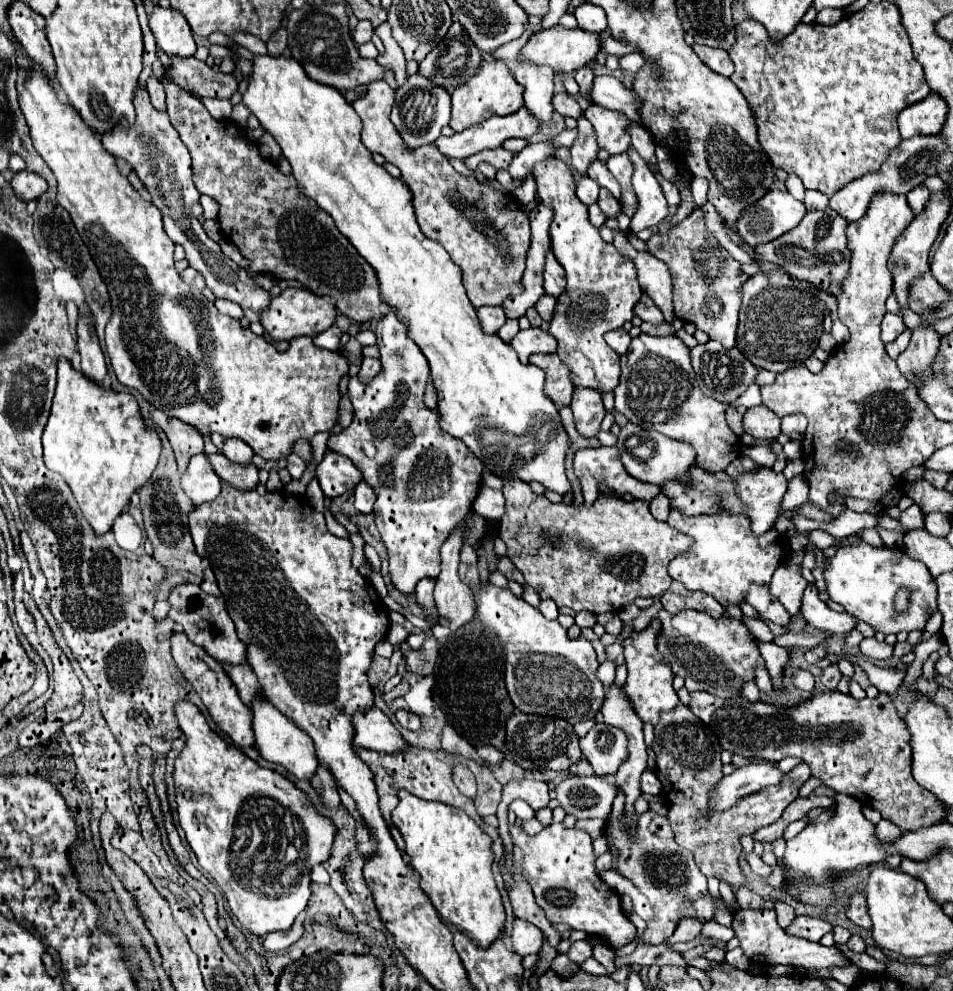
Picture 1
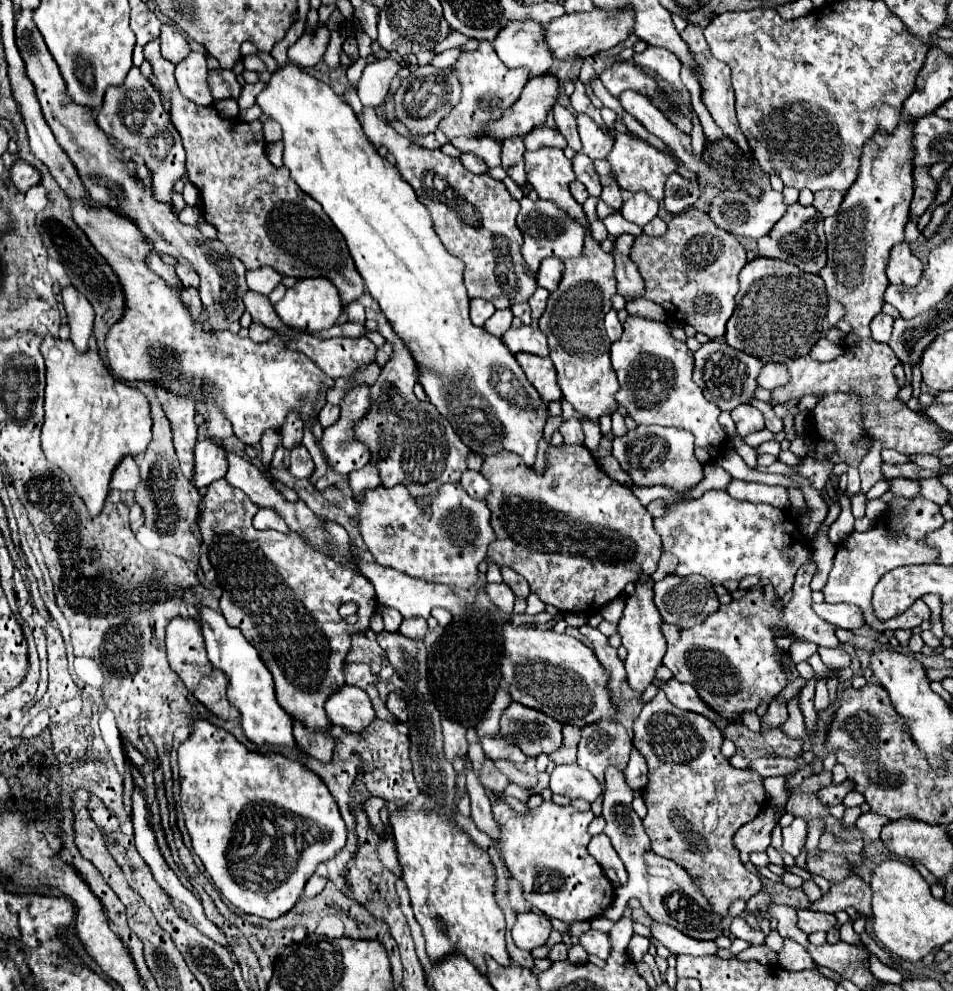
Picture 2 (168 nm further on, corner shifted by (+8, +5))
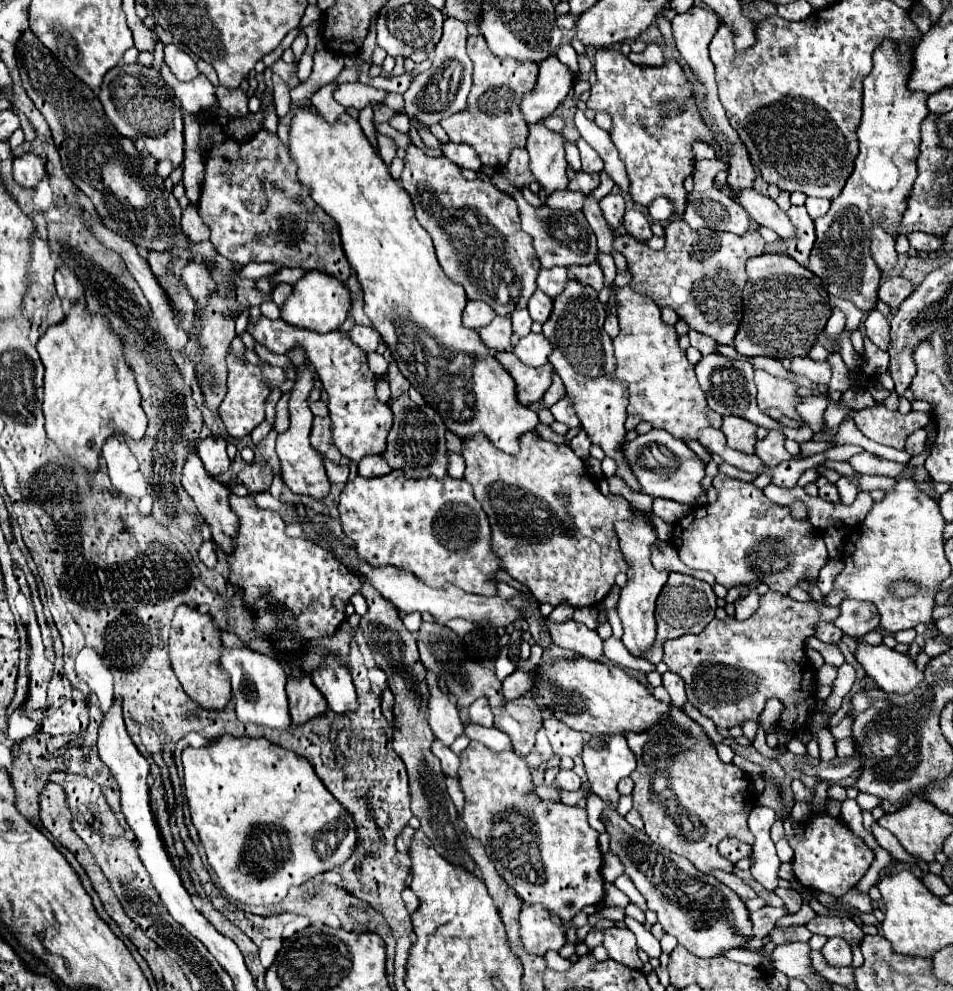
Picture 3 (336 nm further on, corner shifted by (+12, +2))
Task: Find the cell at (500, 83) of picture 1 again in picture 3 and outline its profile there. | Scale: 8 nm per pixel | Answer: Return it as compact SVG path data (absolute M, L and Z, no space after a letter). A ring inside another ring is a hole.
M482 34L468 38L468 56L474 64L474 84L468 96L468 106L460 114L452 114L440 126L446 130L452 142L468 144L478 152L482 164L502 168L514 146L526 146L528 126L520 118L520 100L532 90L538 74L538 64L534 62L508 62L496 58Z

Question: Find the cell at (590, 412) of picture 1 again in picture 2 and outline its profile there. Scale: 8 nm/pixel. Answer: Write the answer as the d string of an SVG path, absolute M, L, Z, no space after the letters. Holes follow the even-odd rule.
M582 419L582 429L584 429L584 435L586 435L584 445L586 445L586 447L592 451L592 455L596 457L596 453L598 453L598 445L600 445L600 439L602 439L600 425L598 425L598 423L590 423L590 421Z

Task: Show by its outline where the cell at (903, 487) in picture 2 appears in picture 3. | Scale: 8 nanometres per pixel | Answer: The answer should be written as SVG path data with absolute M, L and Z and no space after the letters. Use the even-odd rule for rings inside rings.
M858 476L858 482L862 486L862 490L884 490L890 492L896 484L896 480L886 478L886 476Z

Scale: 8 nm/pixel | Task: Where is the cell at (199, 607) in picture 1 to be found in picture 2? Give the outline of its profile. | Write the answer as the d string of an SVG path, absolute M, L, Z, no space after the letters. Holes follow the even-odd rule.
M198 605L200 609L200 625L206 639L206 651L212 665L216 665L220 671L228 677L228 699L234 707L240 711L240 723L250 741L256 745L270 743L280 747L292 747L292 717L276 703L276 693L272 687L272 673L268 667L264 667L264 661L260 659L258 651L244 639L240 631L230 627L226 619L208 607Z

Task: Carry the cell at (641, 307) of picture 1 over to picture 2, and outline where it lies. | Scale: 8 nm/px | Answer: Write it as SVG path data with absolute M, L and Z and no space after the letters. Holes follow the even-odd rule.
M616 247L612 249L614 261L616 261L616 279L618 279L618 293L628 297L636 295L640 297L644 293L644 281L638 273L638 267L634 261L630 261L624 253L618 253Z

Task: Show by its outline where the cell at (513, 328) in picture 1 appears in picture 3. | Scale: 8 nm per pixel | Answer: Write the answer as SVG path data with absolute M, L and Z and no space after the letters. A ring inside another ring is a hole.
M496 316L488 326L480 330L482 342L488 344L492 350L508 350L510 336L512 336L512 326L508 316Z

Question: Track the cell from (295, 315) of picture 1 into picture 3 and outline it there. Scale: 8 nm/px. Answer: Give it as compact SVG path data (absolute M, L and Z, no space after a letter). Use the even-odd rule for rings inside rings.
M306 272L298 284L294 286L292 294L286 298L282 310L280 310L280 318L296 328L304 328L304 330L314 330L318 334L326 334L332 330L338 330L340 324L346 320L350 310L350 292L344 284L336 282L336 278L328 278L326 274L316 272Z

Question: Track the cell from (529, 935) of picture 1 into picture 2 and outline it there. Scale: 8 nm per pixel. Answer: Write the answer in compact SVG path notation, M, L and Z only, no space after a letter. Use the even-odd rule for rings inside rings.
M520 913L512 927L512 939L518 949L534 951L536 947L542 947L548 941L550 931L552 931L552 925L546 915Z

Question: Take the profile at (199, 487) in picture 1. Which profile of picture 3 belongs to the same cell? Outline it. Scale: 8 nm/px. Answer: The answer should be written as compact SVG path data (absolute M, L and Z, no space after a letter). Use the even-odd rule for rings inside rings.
M206 436L198 442L198 456L202 458L204 468L210 476L218 476L218 474L226 472L230 466L224 442L226 440L214 438L214 436Z

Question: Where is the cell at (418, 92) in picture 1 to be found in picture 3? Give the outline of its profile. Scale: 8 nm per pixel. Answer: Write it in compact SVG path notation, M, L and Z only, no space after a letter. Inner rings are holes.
M452 18L444 20L442 40L434 50L434 64L426 72L414 76L410 88L404 92L404 114L416 118L424 126L432 126L442 122L444 118L464 110L466 98L472 86L472 62L466 54L466 26L464 22L456 22Z

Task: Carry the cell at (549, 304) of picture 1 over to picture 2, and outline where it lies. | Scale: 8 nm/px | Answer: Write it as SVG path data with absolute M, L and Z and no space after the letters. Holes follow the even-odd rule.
M536 289L536 293L528 299L528 303L530 303L530 307L532 307L532 319L540 319L542 317L542 313L544 313L544 309L546 309L546 299L548 299L548 291L546 289Z

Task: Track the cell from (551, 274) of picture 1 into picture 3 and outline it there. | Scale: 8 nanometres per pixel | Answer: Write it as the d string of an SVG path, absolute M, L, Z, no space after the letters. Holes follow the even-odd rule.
M542 268L538 274L538 288L548 294L550 298L554 298L556 294L560 294L564 290L564 282L568 280L568 270L566 268Z

